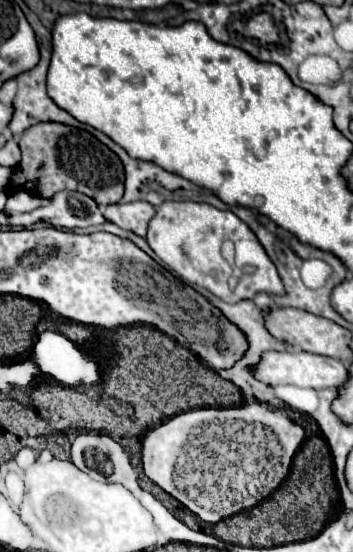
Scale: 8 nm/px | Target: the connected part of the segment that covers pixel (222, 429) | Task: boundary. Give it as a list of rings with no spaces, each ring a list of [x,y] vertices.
[[[250,387],[242,391],[242,405],[236,407],[202,407],[166,419],[162,425],[150,427],[140,439],[142,467],[148,479],[162,487],[168,495],[188,507],[200,521],[216,525],[226,517],[232,517],[244,509],[268,499],[274,489],[286,479],[290,471],[296,447],[306,439],[304,427],[288,419],[284,411],[272,409],[264,399],[256,397]]]

